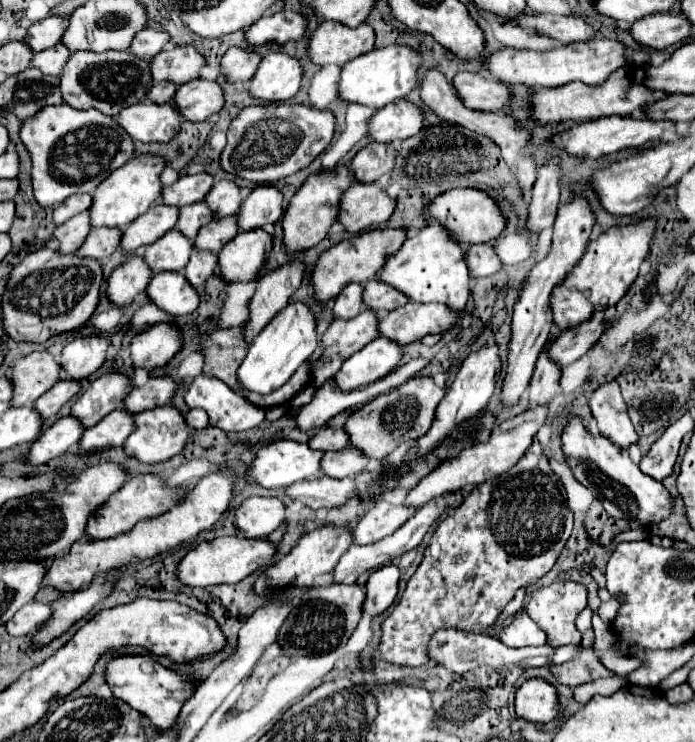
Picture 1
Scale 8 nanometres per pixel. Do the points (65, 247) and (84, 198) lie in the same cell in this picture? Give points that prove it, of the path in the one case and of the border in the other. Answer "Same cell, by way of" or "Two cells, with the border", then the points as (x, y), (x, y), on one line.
Two cells, with the border (55, 226), (63, 225), (66, 221), (69, 221), (70, 219), (72, 219), (72, 217), (75, 217), (77, 214), (87, 211)

